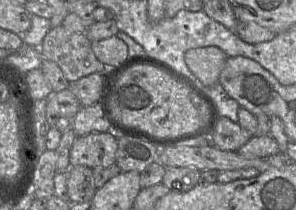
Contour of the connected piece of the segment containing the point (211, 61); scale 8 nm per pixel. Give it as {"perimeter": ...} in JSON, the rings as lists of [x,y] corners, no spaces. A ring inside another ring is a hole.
{"perimeter":[[[215,46],[189,49],[184,54],[189,70],[204,86],[219,83],[219,76],[227,58],[228,56]]]}

